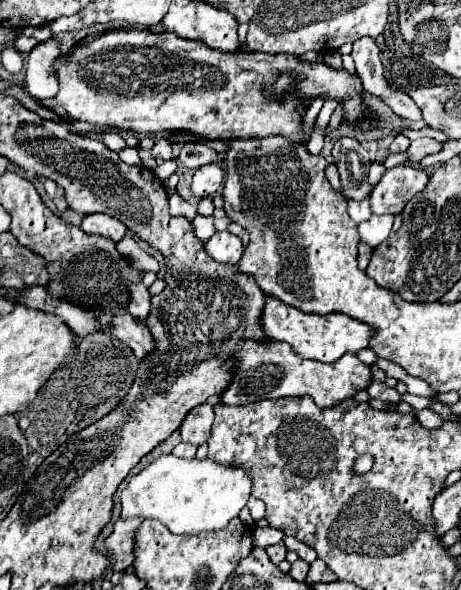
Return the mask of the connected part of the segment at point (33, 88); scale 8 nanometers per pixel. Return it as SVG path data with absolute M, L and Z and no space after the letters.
M49 37L47 41L37 43L37 47L29 53L27 63L25 63L27 67L25 87L33 99L41 101L41 99L51 99L57 95L57 89L59 89L57 79L49 71L53 71L51 63L61 53L59 47L61 47L59 39Z

